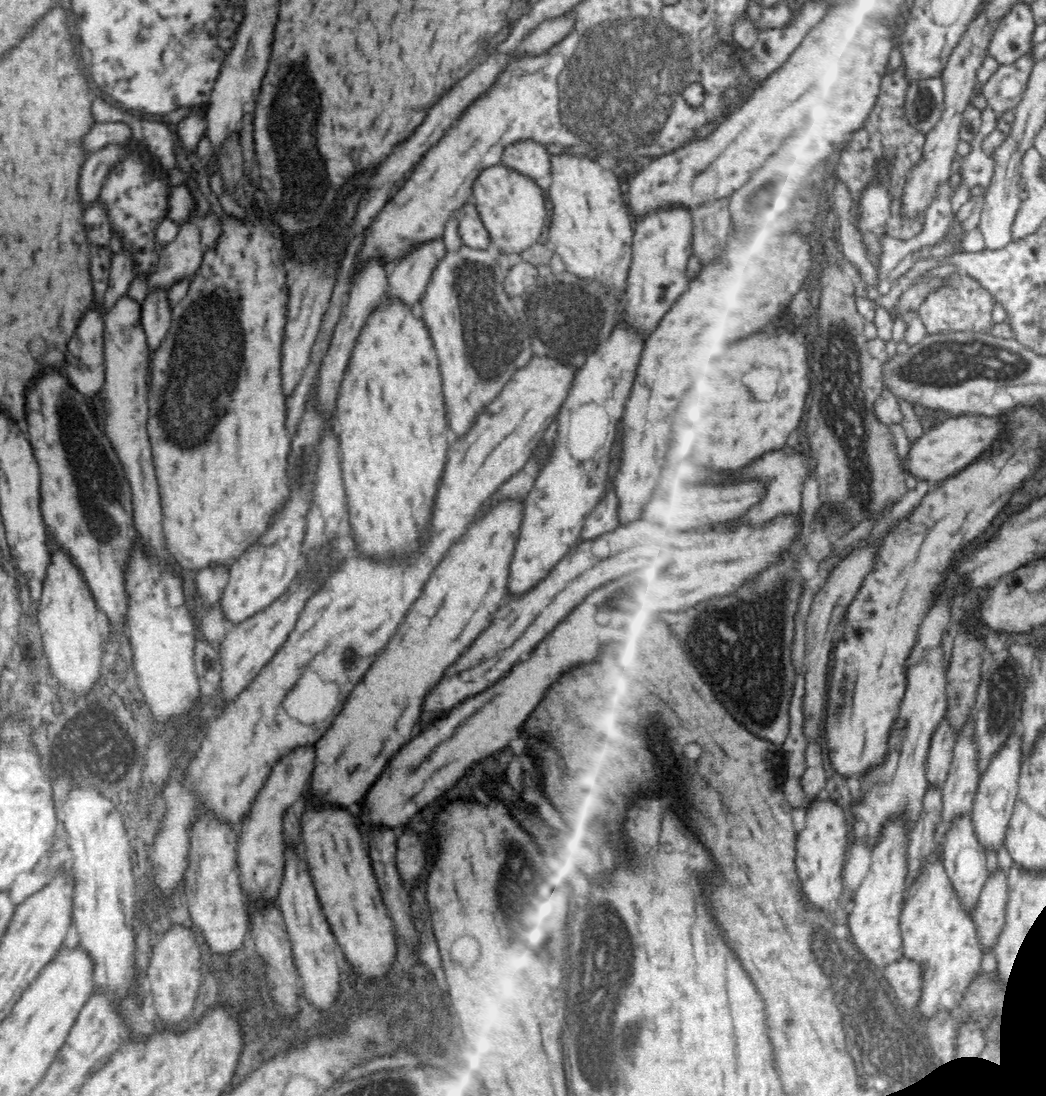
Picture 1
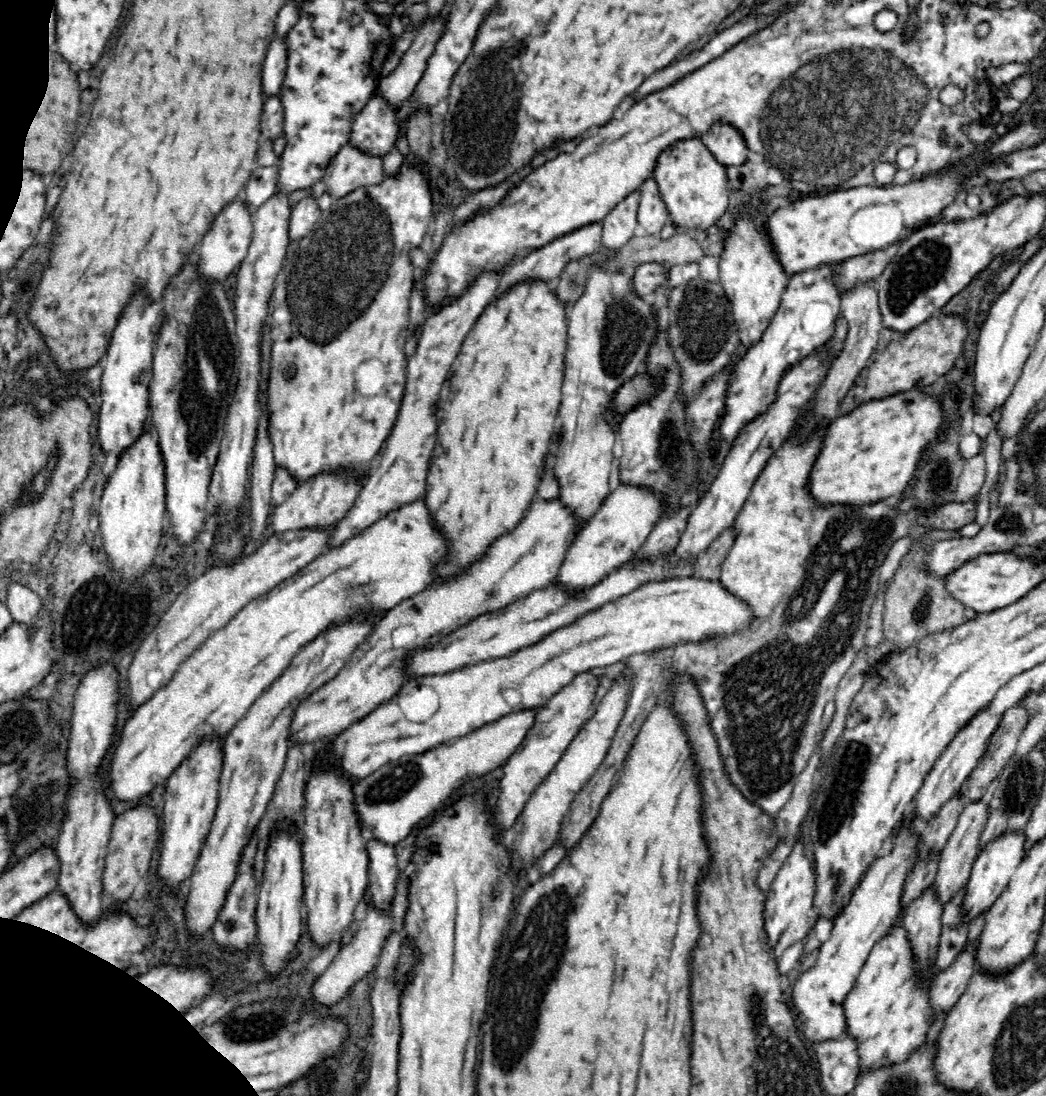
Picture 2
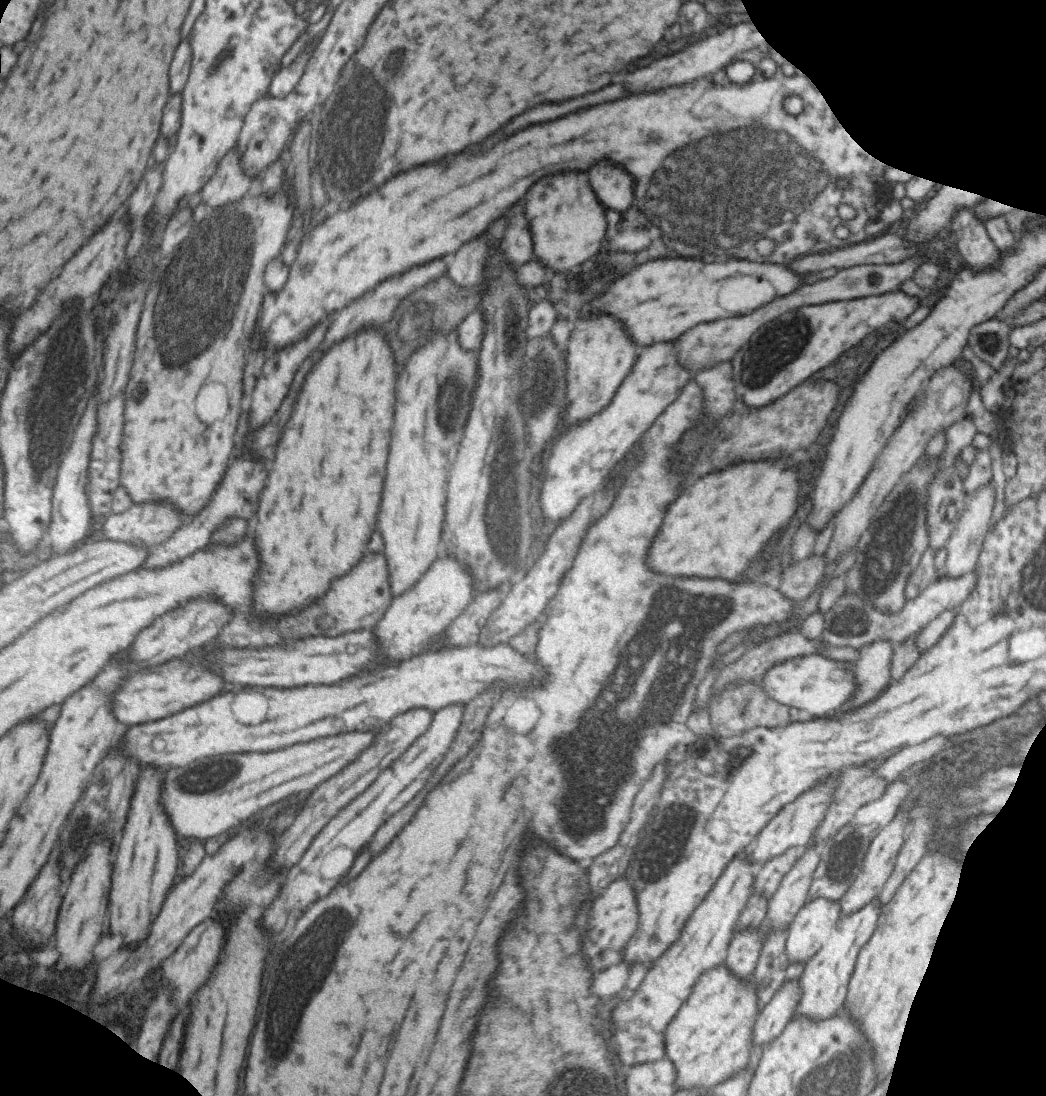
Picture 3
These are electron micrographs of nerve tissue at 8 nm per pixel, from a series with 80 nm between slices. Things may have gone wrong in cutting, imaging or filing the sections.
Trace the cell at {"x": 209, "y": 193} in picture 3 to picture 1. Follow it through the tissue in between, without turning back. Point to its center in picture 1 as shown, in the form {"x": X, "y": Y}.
{"x": 181, "y": 258}

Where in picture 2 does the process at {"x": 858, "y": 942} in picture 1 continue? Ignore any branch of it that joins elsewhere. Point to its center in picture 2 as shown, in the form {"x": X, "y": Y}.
{"x": 874, "y": 907}

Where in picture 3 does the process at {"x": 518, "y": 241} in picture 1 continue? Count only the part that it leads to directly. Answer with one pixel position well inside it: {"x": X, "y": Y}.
{"x": 567, "y": 225}

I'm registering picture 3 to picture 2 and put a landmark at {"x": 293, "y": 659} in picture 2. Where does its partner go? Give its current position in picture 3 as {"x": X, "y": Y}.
{"x": 133, "y": 643}

